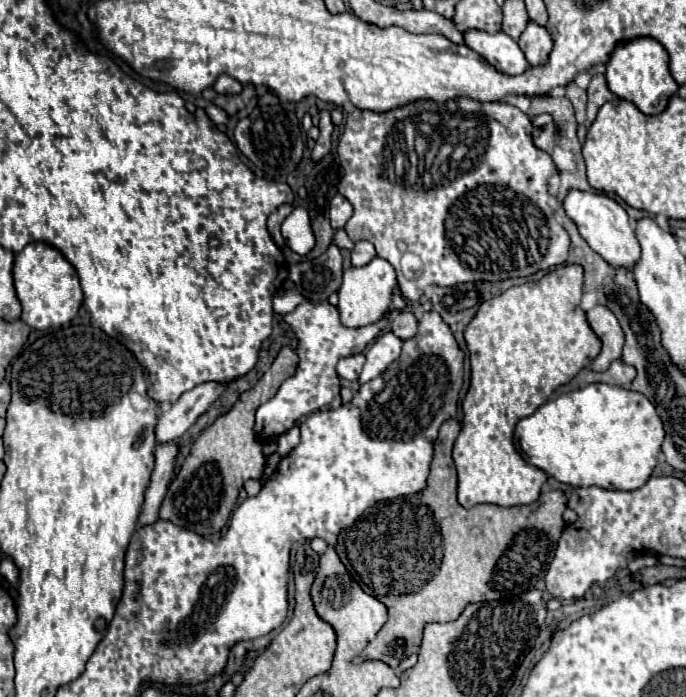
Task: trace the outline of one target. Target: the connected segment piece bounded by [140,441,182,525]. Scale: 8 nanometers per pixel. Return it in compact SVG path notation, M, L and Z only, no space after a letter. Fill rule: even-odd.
M176 441L156 445L156 449L154 449L156 467L154 467L154 473L150 479L150 487L146 491L146 499L144 499L144 507L142 507L142 515L140 515L140 525L148 525L158 519L160 501L164 499L164 493L166 493L168 483L172 479L180 451L182 449Z

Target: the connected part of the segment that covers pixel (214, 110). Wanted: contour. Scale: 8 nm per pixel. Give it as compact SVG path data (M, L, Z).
M208 105L208 107L206 107L206 113L208 113L208 117L210 117L216 125L222 125L222 123L228 121L228 113L226 113L224 109L216 107L216 105Z

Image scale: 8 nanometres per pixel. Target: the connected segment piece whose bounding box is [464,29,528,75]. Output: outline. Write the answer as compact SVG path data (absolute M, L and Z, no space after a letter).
M468 31L464 33L464 41L470 49L482 55L496 71L506 75L522 75L528 69L528 61L520 51L518 43L510 39L506 33L484 33L484 31Z

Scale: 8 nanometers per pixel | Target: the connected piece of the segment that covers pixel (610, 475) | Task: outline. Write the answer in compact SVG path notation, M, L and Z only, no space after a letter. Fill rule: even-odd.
M594 383L544 403L536 409L536 413L524 417L514 431L514 445L518 447L518 451L522 451L526 463L572 487L596 485L614 491L634 491L648 481L654 471L662 441L664 427L654 405L636 391L604 383Z

